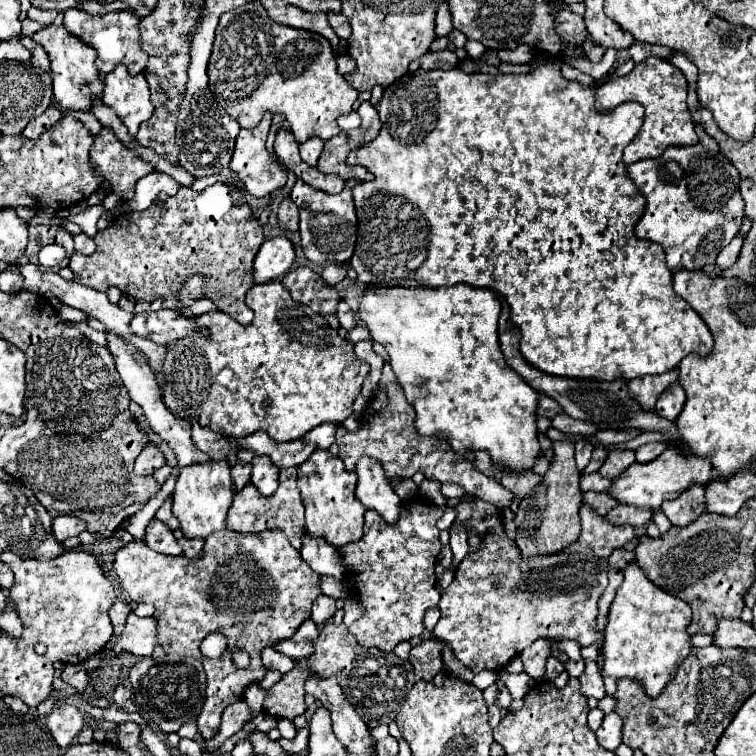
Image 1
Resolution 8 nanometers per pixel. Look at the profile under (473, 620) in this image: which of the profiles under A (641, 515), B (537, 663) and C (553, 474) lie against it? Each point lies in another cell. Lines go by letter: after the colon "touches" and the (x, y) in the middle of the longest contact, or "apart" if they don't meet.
A: touches (620, 524)
B: touches (535, 641)
C: touches (557, 551)

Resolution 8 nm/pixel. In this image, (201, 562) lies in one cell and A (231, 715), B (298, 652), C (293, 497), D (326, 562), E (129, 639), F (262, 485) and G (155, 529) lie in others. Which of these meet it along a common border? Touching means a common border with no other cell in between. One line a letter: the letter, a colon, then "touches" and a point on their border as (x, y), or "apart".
A: touches (220, 719)
B: touches (293, 633)
C: touches (266, 530)
D: touches (308, 564)
E: touches (156, 630)
F: apart
G: touches (159, 552)

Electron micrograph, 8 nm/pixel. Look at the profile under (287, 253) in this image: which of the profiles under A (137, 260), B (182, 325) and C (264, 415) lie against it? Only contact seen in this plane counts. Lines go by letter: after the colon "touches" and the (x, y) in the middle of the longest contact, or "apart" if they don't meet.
A: touches (253, 262)
B: apart
C: touches (268, 281)

